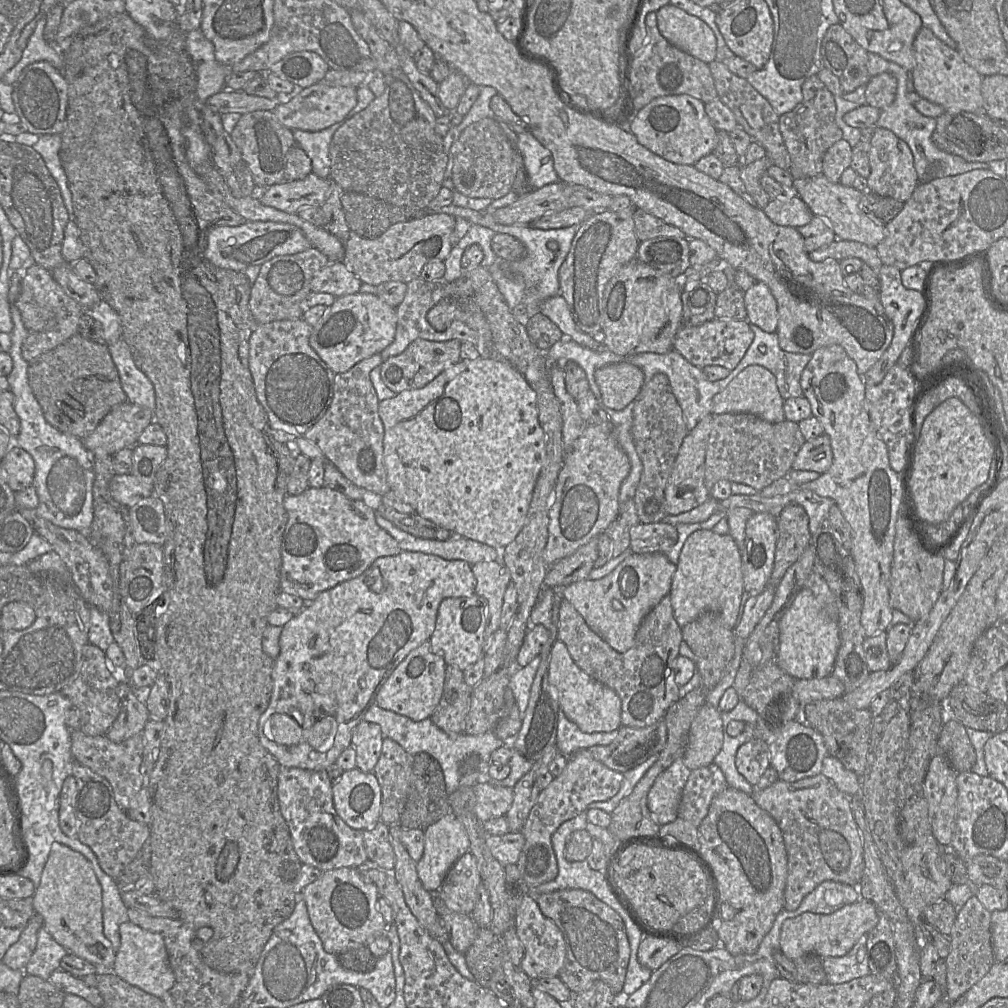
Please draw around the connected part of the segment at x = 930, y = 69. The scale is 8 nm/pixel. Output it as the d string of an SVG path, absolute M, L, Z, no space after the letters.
M923 25L914 39L913 51L915 67L909 73L912 75L916 93L942 106L949 113L984 114L984 101L981 93L983 76L964 61L957 49L947 46Z

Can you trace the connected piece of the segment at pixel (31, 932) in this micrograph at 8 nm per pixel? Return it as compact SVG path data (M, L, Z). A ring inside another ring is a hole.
M39 914L29 919L17 942L10 946L2 959L8 967L14 970L24 970L35 951L38 932L42 926L44 926L43 919Z

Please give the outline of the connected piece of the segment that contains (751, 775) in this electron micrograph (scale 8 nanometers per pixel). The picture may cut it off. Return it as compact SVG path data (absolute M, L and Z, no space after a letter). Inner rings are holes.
M751 739L742 744L736 753L738 772L754 787L770 767L769 742Z

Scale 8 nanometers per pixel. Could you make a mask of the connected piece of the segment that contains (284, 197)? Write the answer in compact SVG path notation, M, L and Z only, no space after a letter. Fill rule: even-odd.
M313 172L302 180L283 181L259 190L262 204L297 214L305 207L321 207L328 197L330 178L320 178Z

